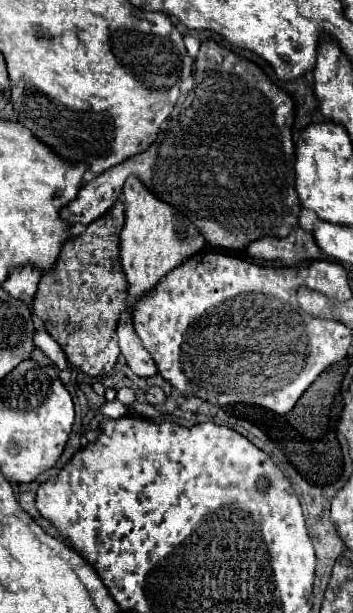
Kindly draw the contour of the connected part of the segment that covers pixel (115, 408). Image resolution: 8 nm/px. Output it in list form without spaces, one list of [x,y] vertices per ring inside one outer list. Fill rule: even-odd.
[[[112,400],[112,402],[102,404],[100,412],[102,412],[104,416],[110,416],[110,418],[122,418],[124,414],[128,414],[128,408],[126,408],[120,400]]]

